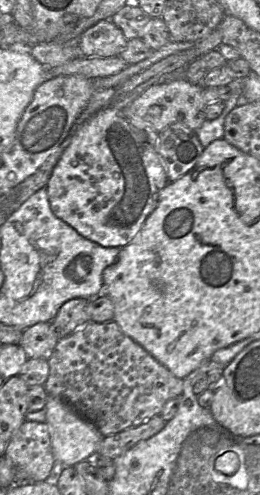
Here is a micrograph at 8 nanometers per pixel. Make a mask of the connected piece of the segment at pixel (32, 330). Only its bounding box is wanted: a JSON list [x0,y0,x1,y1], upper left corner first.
[20,322,59,361]

